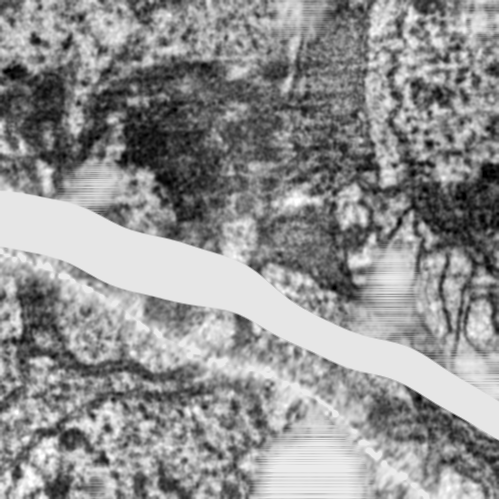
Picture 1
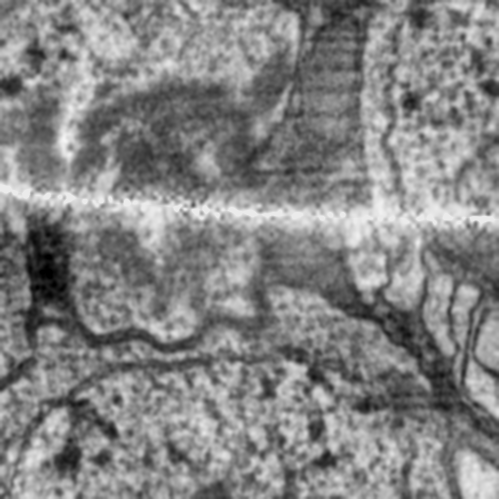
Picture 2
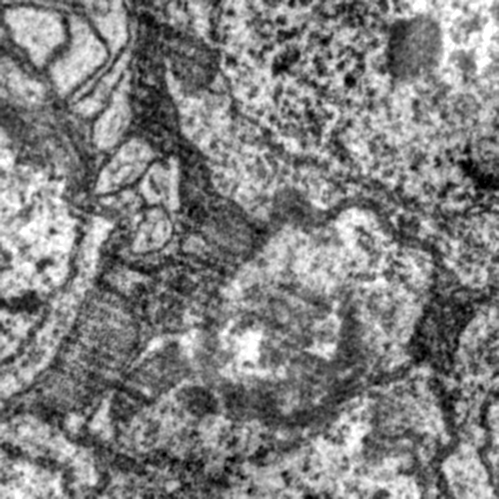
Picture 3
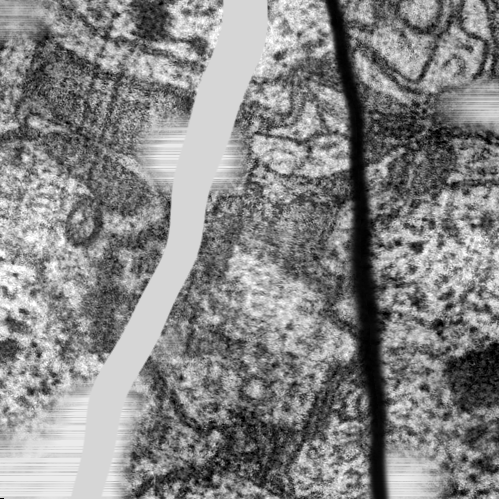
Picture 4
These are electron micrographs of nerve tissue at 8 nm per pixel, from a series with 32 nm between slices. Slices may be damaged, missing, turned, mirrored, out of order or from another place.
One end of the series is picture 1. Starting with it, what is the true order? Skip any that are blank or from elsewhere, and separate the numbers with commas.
1, 2, 3, 4

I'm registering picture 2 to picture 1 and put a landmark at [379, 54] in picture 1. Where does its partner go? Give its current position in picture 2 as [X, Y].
[374, 69]

